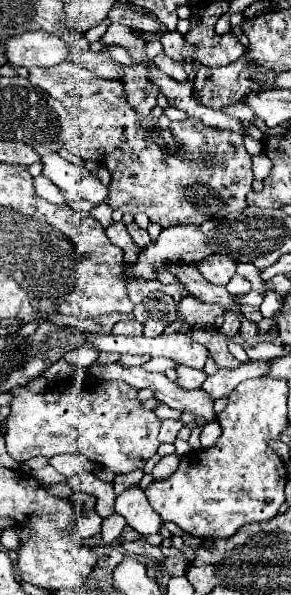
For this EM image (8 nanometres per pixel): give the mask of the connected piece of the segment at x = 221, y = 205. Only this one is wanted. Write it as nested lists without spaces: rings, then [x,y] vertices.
[[[60,63],[54,67],[32,67],[28,79],[36,83],[36,87],[50,91],[50,97],[64,103],[66,111],[76,121],[82,133],[82,159],[100,161],[112,175],[112,183],[108,187],[108,199],[112,211],[122,213],[146,213],[152,223],[162,227],[174,225],[200,225],[206,219],[222,219],[236,217],[246,209],[246,195],[252,191],[252,161],[244,149],[242,135],[232,131],[218,131],[214,127],[206,127],[202,121],[192,125],[190,121],[170,121],[166,115],[140,119],[132,107],[128,107],[128,99],[124,95],[124,85],[116,79],[102,79],[90,73],[86,67],[74,63]]]

